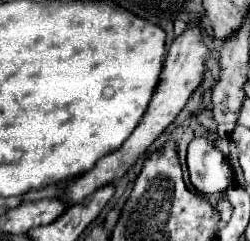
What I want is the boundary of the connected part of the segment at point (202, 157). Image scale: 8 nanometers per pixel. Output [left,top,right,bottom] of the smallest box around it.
[187,136,233,196]

